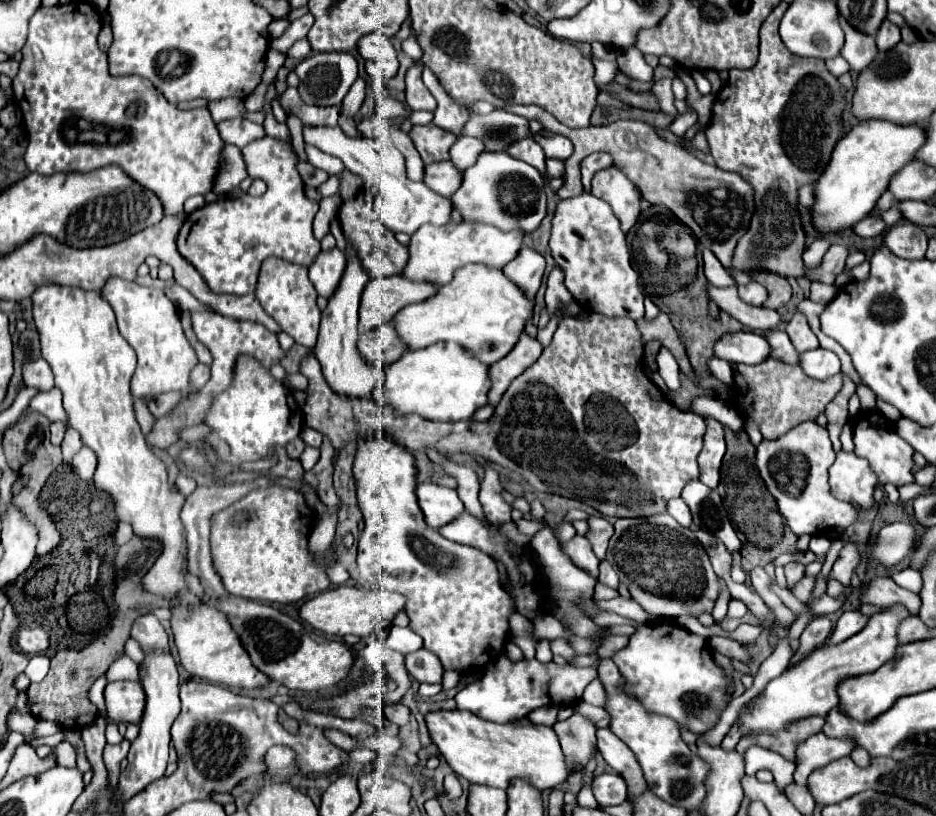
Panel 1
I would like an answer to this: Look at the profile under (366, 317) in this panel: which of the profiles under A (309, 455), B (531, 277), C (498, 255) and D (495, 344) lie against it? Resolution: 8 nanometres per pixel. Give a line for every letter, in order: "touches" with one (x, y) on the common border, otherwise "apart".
A: apart
B: apart
C: touches (417, 281)
D: touches (410, 303)

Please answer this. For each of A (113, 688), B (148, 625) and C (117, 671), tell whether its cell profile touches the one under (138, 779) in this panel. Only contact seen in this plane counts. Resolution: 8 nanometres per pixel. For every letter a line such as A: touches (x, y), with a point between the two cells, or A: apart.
A: touches (144, 699)
B: touches (156, 648)
C: touches (137, 671)

